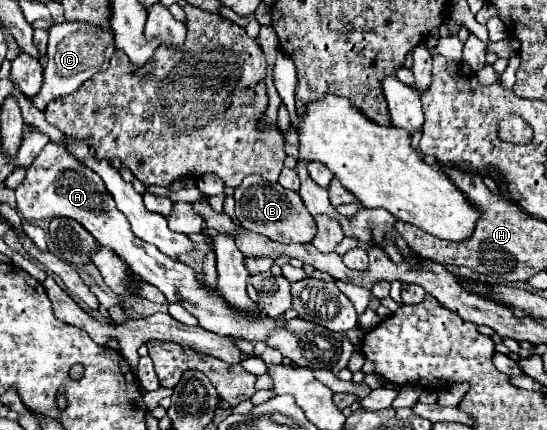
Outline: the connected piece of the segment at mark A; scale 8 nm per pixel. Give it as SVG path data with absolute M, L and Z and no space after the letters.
M48 142L36 162L26 168L26 178L16 188L16 204L24 220L66 216L80 222L98 240L98 244L114 250L126 262L132 274L162 290L168 296L168 302L180 302L190 314L194 314L204 330L210 330L218 336L236 336L252 342L266 340L268 346L278 348L284 358L290 358L298 366L310 368L326 368L326 354L340 352L342 334L330 332L314 322L294 318L284 324L284 320L274 320L268 316L254 318L234 312L218 292L210 292L204 288L204 282L196 278L190 266L178 260L170 260L156 246L138 240L128 226L128 218L124 218L124 214L116 210L112 196L108 194L108 190L104 190L102 178L54 142Z

